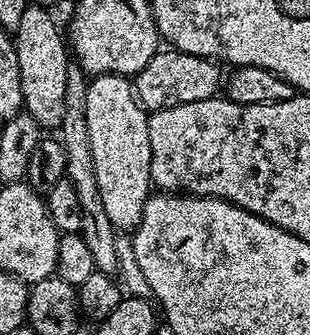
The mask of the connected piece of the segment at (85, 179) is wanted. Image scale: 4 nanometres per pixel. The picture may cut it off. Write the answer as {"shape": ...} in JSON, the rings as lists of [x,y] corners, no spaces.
{"shape":[[[76,63],[67,67],[67,95],[63,99],[63,119],[59,126],[59,140],[67,151],[67,167],[65,176],[75,187],[75,195],[79,195],[79,211],[83,211],[83,223],[80,235],[91,247],[93,264],[100,272],[116,274],[117,269],[117,237],[111,219],[107,219],[107,210],[103,207],[103,198],[99,195],[99,183],[95,183],[95,162],[91,160],[91,135],[87,135],[87,75]]]}

